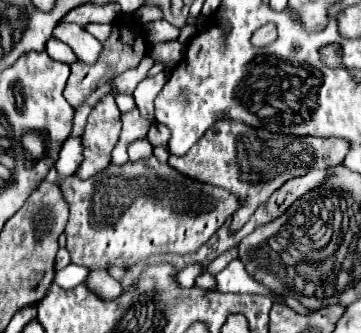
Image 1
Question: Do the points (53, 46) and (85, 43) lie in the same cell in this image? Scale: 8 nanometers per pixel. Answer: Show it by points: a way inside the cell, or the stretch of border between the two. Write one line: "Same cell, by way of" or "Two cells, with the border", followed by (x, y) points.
Two cells, with the border (53, 36), (60, 39), (60, 41), (66, 43), (66, 45), (69, 45), (74, 50), (77, 60)

